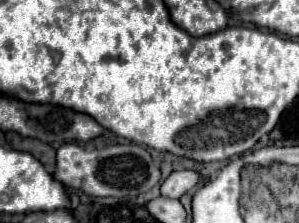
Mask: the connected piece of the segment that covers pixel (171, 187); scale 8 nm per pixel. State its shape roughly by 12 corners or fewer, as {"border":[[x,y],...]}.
{"border":[[173,171],[161,183],[161,195],[179,199],[195,187],[195,171]]}

